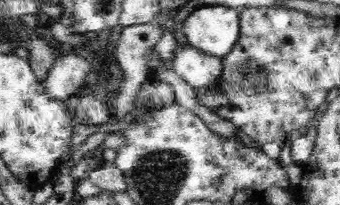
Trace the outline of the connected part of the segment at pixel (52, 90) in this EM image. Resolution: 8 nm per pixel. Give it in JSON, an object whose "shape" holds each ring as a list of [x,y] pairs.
{"shape":[[[76,53],[60,55],[48,70],[45,82],[46,93],[50,97],[67,101],[70,95],[82,88],[88,79],[91,64]]]}

